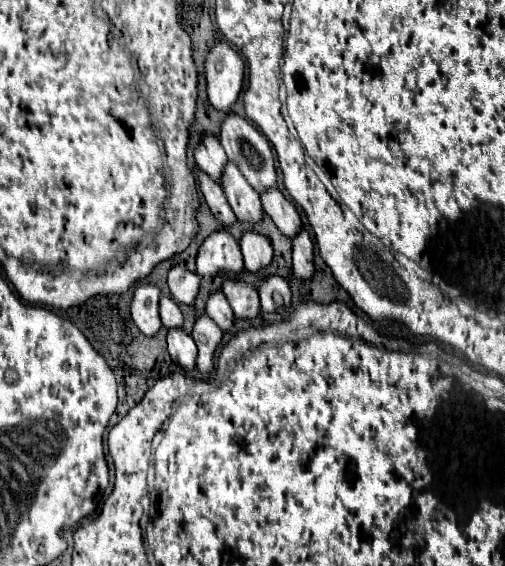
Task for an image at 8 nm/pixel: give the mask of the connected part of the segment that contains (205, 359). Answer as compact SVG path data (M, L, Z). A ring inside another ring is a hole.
M202 314L196 320L194 330L192 330L192 338L198 346L198 362L196 364L202 374L208 374L214 370L214 352L220 346L222 336L224 336L222 330L218 328L218 324L210 316Z

